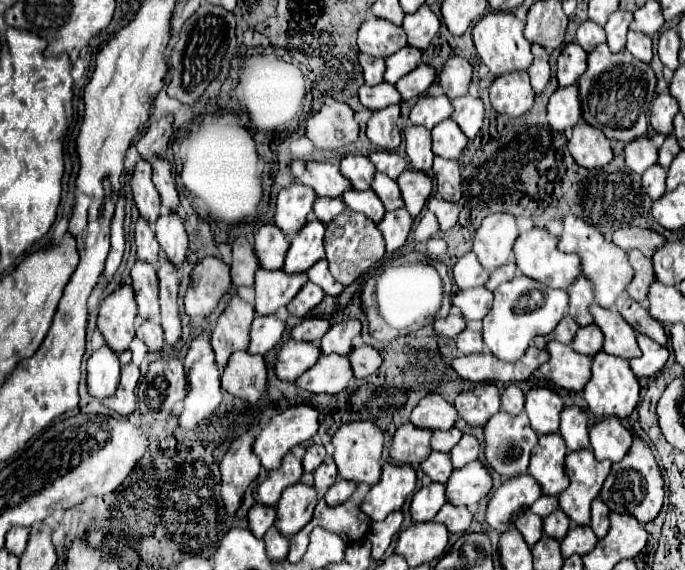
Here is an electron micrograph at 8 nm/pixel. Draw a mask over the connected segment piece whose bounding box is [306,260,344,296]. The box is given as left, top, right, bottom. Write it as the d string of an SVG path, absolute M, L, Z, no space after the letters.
M326 260L316 262L316 264L306 272L306 276L308 276L310 282L318 284L318 286L324 290L324 294L328 294L328 296L338 296L338 294L344 290L344 286L338 284L338 282L330 276L330 270L328 270Z

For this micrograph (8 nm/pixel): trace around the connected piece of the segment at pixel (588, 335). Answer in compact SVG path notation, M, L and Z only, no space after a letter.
M588 324L584 328L578 328L572 344L570 344L578 354L586 356L596 356L602 350L602 332L598 332L598 326Z

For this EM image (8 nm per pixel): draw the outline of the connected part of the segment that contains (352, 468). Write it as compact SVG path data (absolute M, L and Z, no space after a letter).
M350 422L338 428L338 432L332 436L334 444L334 462L338 466L338 472L344 480L352 482L366 482L374 486L380 480L382 474L382 446L384 436L380 436L380 428L370 422Z

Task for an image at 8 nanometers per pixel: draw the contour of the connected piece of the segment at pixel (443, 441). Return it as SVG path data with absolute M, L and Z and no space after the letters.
M450 428L450 430L436 430L432 434L430 440L430 448L438 450L438 452L450 452L450 448L454 448L454 444L458 444L458 440L462 438L462 432L458 428Z

